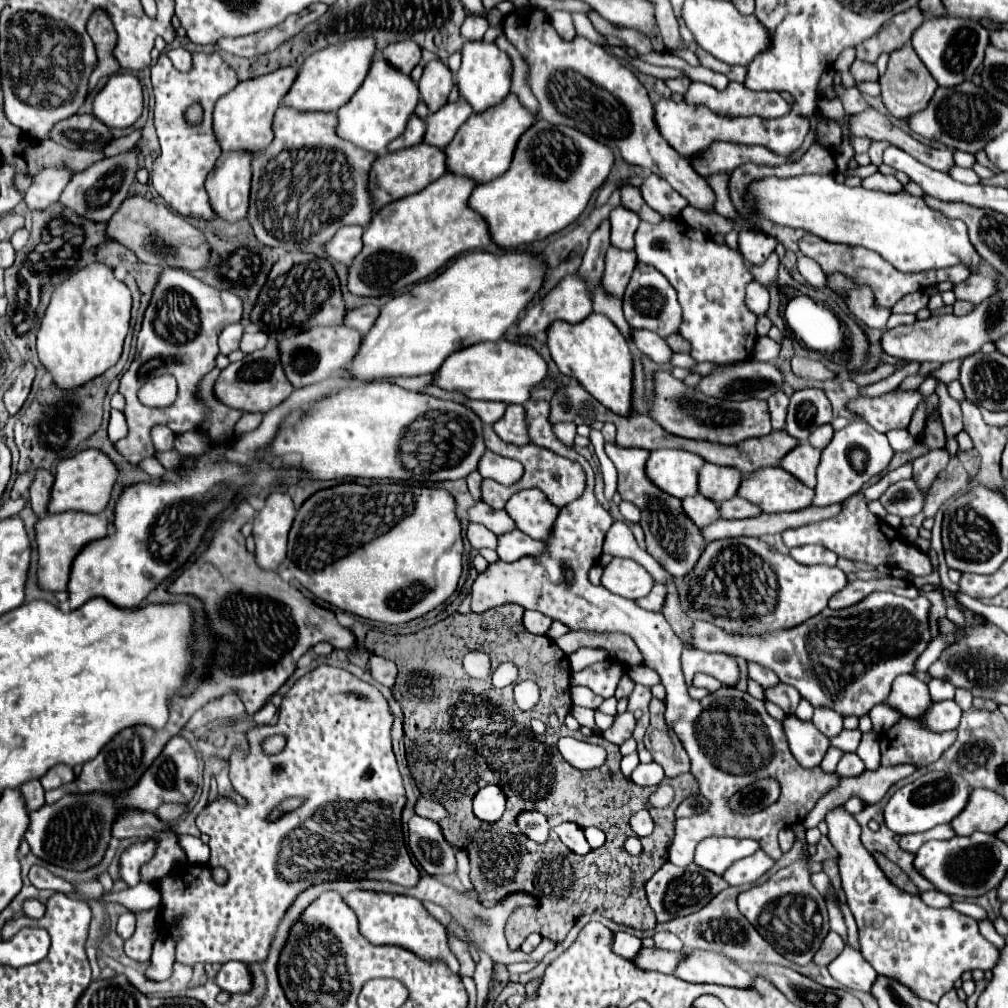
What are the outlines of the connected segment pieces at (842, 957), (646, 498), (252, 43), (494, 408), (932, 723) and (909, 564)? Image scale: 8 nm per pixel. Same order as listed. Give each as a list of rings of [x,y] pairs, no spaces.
[[[849,944],[827,968],[831,976],[849,990],[869,992],[873,980],[877,978],[877,972],[871,968],[871,964],[861,956],[859,950],[851,948]]]
[[[605,444],[605,452],[617,468],[617,478],[619,478],[617,492],[621,494],[623,500],[629,500],[637,508],[641,508],[639,524],[645,532],[647,552],[655,560],[659,560],[659,564],[677,580],[693,572],[697,560],[701,558],[701,552],[705,550],[707,540],[701,540],[701,528],[697,528],[697,524],[693,524],[693,520],[685,516],[681,508],[681,500],[677,500],[675,496],[669,496],[667,492],[661,492],[661,488],[657,488],[645,476],[645,460],[649,458],[651,452],[645,452],[641,448],[621,448],[617,444]]]
[[[313,4],[305,12],[289,16],[283,24],[279,24],[275,28],[261,30],[261,32],[241,36],[241,38],[221,38],[217,42],[217,46],[221,50],[231,52],[241,58],[253,58],[253,56],[259,56],[265,52],[273,52],[273,48],[277,48],[279,44],[285,44],[285,40],[291,40],[293,36],[297,36],[297,32],[301,32],[301,28],[305,28],[307,24],[321,18],[327,12],[327,8],[329,8],[327,4]]]
[[[467,400],[465,406],[469,406],[485,424],[495,424],[505,414],[505,408],[507,408],[507,404],[483,402],[483,400]]]
[[[955,700],[935,702],[929,708],[929,712],[923,716],[923,724],[929,730],[937,730],[937,732],[945,732],[945,730],[957,728],[959,720],[961,720],[961,708],[957,706]]]
[[[857,494],[857,496],[851,496],[849,500],[845,500],[843,510],[835,518],[805,524],[801,528],[785,530],[781,534],[781,538],[787,548],[805,546],[805,544],[821,544],[821,546],[833,550],[837,556],[843,556],[847,560],[859,560],[859,562],[867,562],[871,566],[879,566],[879,564],[897,566],[901,570],[907,570],[913,576],[929,576],[933,572],[931,558],[925,552],[921,552],[919,548],[915,548],[913,544],[909,544],[903,536],[899,538],[897,530],[891,528],[885,520],[871,514],[867,510],[867,502],[865,502],[863,494]]]

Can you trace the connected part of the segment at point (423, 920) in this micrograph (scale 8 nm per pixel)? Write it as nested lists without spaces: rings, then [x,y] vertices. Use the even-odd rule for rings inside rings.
[[[355,890],[345,898],[345,902],[357,914],[359,930],[371,944],[393,944],[409,952],[413,950],[415,956],[421,956],[423,960],[445,962],[455,974],[459,974],[460,964],[447,944],[447,928],[435,920],[417,898]]]

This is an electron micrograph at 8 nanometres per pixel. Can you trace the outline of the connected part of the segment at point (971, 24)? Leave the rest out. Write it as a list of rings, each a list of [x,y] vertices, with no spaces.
[[[939,16],[925,20],[913,32],[911,44],[939,86],[957,86],[965,80],[971,80],[973,72],[983,62],[983,52],[989,46],[989,30],[985,30],[979,20]]]

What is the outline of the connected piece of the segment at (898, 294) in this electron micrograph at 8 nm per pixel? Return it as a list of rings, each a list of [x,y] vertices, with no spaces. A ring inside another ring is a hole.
[[[807,234],[801,242],[799,248],[803,254],[811,256],[827,276],[831,276],[833,272],[841,272],[843,276],[847,276],[849,280],[853,280],[859,286],[869,286],[875,294],[875,304],[881,308],[893,308],[897,300],[901,300],[905,294],[913,294],[917,290],[925,290],[931,284],[939,284],[945,280],[951,280],[953,284],[963,282],[971,272],[965,266],[955,264],[953,268],[941,268],[941,270],[929,270],[929,272],[897,272],[897,268],[893,268],[885,258],[877,256],[877,252],[869,252],[867,248],[853,248],[853,246],[845,246],[845,244],[833,244],[827,240],[821,240],[813,234]]]

